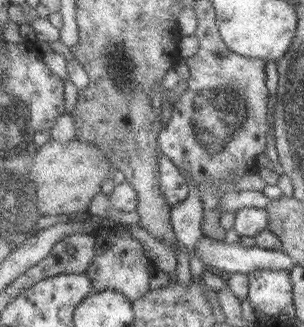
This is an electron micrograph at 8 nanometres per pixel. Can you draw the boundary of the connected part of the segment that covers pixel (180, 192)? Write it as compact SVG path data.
M166 154L160 155L161 189L171 206L190 195L190 181Z

